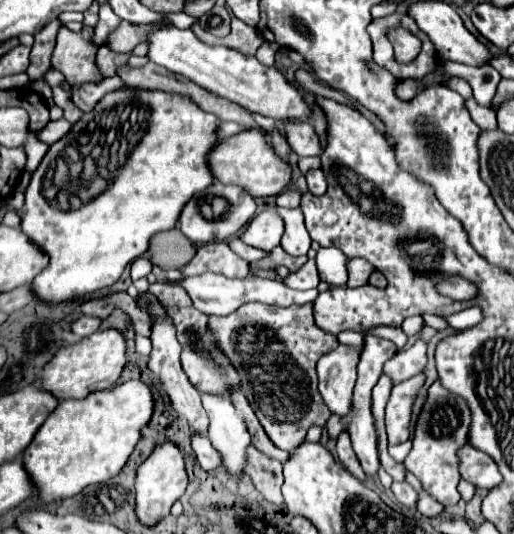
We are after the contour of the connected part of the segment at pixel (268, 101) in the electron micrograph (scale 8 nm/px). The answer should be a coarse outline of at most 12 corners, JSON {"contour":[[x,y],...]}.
{"contour":[[162,24],[146,58],[276,122],[310,106],[274,66]]}

